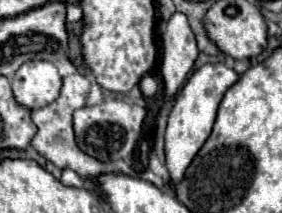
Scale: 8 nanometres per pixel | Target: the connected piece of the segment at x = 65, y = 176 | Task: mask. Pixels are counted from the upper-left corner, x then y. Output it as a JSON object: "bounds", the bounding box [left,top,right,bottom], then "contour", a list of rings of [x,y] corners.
{"bounds":[60,170,84,188],"contour":[[[62,170],[60,182],[62,182],[64,186],[74,186],[74,188],[82,188],[82,186],[84,186],[84,180],[82,180],[74,170]]]}

